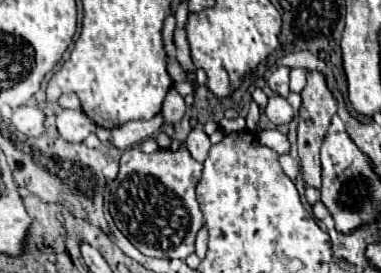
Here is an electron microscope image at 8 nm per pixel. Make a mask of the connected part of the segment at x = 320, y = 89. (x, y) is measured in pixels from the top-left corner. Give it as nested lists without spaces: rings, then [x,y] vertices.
[[[320,71],[308,73],[308,85],[302,91],[300,123],[298,123],[298,155],[302,165],[302,177],[308,187],[320,189],[320,145],[328,133],[330,119],[338,111],[338,103],[326,85],[326,77]]]

